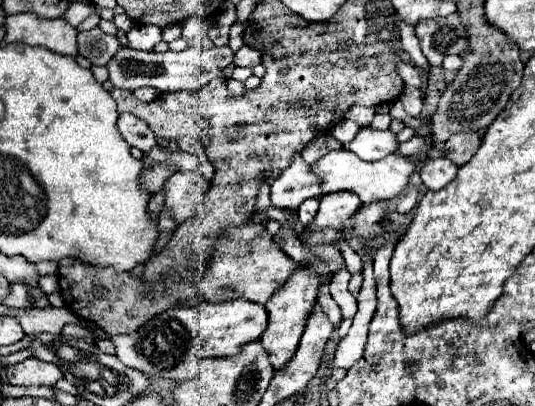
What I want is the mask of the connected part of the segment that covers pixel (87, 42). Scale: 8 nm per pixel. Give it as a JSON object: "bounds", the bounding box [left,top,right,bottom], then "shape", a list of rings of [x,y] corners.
{"bounds":[79,28,119,66],"shape":[[[99,28],[79,34],[79,54],[89,58],[95,66],[105,66],[117,48],[119,40],[115,36],[101,32]]]}

